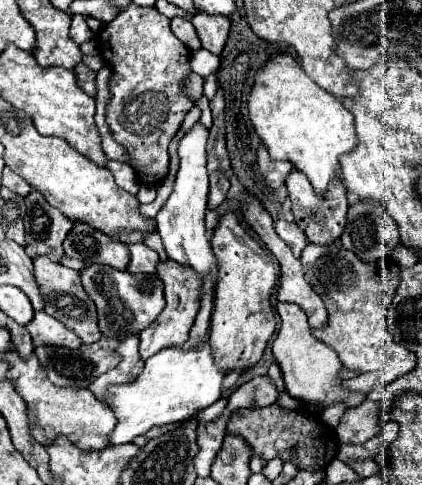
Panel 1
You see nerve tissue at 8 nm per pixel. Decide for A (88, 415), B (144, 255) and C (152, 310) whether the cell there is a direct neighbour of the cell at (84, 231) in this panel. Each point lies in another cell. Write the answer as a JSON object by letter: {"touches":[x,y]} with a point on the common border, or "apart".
{"A":"apart","B":{"touches":[129,256]},"C":{"touches":[107,265]}}

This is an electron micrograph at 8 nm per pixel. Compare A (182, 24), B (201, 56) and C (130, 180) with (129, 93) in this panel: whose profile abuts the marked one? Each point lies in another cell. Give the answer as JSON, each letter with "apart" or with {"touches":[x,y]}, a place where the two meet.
{"A":{"touches":[178,38]},"B":{"touches":[189,62]},"C":{"touches":[136,173]}}

